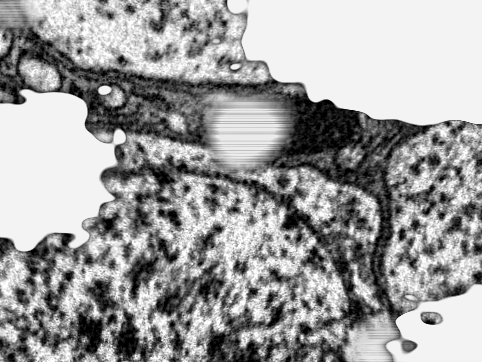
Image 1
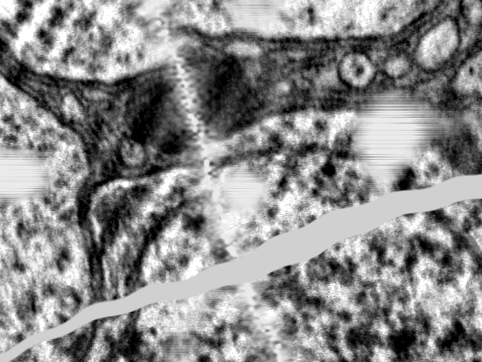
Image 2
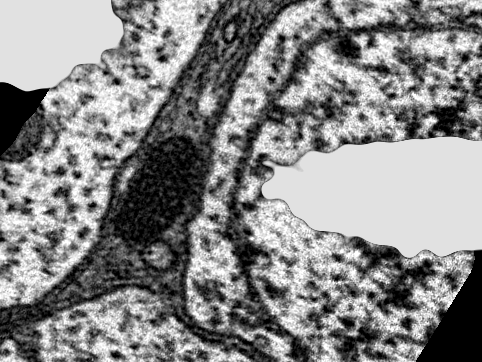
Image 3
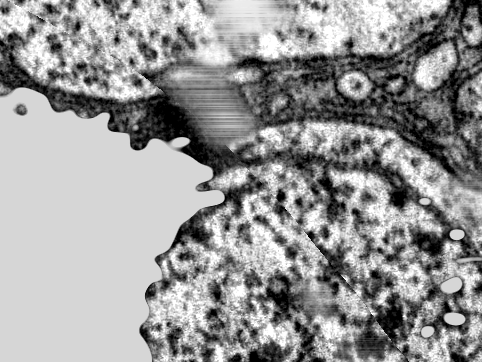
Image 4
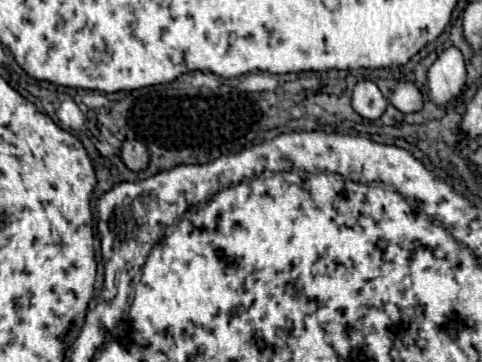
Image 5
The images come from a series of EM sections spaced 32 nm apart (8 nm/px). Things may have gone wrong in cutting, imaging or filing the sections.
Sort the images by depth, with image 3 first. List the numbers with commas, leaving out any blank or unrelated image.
3, 1, 4, 2, 5

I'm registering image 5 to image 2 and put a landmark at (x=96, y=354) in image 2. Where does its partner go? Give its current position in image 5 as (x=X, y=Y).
(x=87, y=340)

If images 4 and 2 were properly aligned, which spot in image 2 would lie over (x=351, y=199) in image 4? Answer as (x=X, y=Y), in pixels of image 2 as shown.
(x=354, y=187)

